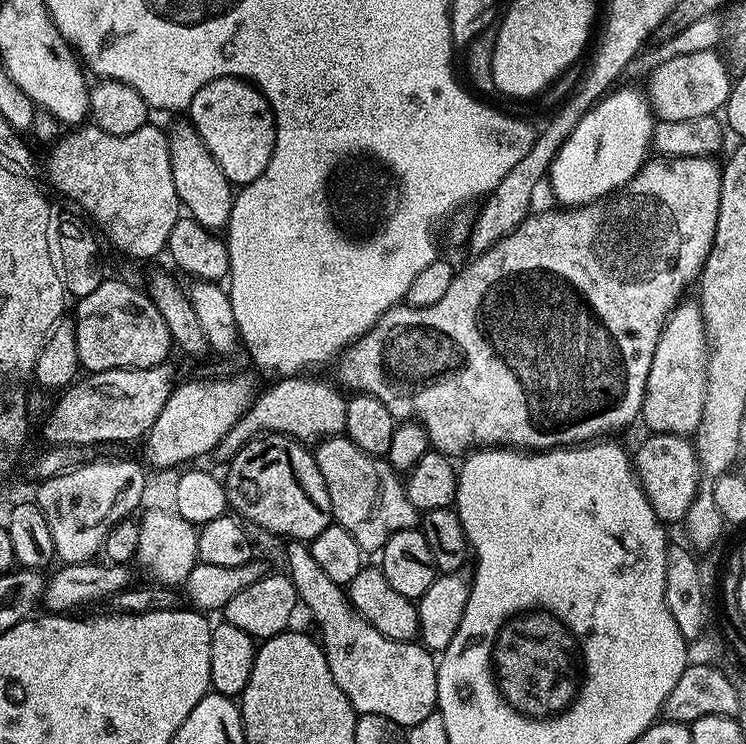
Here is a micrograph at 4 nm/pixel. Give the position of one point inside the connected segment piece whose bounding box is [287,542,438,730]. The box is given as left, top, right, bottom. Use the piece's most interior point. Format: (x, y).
(396, 678)

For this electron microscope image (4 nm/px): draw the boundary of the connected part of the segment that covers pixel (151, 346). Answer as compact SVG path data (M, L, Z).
M106 278L100 282L97 290L81 297L77 304L81 318L76 322L76 349L80 365L85 371L94 373L118 368L153 368L169 359L168 354L174 348L172 335L145 291L138 291L120 280Z

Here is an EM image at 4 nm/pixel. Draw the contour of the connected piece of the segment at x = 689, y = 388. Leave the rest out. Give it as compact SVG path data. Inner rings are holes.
M677 307L665 324L654 361L647 375L647 389L640 407L640 416L652 434L691 437L702 414L704 401L704 374L707 340L704 323L697 307Z

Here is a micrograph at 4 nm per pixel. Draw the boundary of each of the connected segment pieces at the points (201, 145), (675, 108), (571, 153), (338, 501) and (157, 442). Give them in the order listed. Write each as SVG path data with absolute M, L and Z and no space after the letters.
M181 118L172 125L167 125L166 137L170 154L170 174L174 174L174 190L178 194L183 211L199 224L213 230L221 229L227 225L230 218L234 199L233 184L226 178L226 174L222 174L222 166L214 162L206 142L202 142L191 120Z
M715 51L682 54L662 62L647 77L646 100L660 120L689 120L719 113L728 102L730 76Z
M636 92L612 95L607 95L582 117L552 160L552 192L561 205L588 204L607 196L623 186L646 163L654 127L653 113L641 93L640 96Z
M344 434L325 439L317 448L320 449L314 452L316 465L322 470L330 494L332 519L358 542L361 552L379 553L394 534L417 527L418 510L410 502L405 485L387 459L366 454Z
M224 376L221 380L188 380L172 389L162 414L147 434L151 467L175 468L183 460L196 460L199 456L215 453L220 440L230 434L232 427L247 414L254 399L252 384L244 376Z

